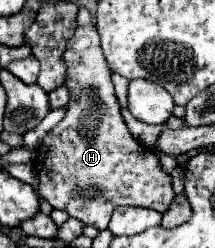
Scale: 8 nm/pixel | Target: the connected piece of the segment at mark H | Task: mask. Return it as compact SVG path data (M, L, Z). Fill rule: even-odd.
M93 24L79 26L73 34L73 38L67 42L67 50L63 54L65 64L67 64L67 88L71 92L71 104L67 110L67 116L47 132L43 144L37 150L35 156L35 170L39 176L39 192L41 196L57 210L65 210L69 216L81 220L87 226L95 226L97 230L105 230L109 226L111 214L117 206L143 206L143 208L153 208L159 212L165 212L173 200L173 188L171 188L171 176L161 170L159 158L143 148L131 132L127 130L121 108L111 84L111 70L107 66L107 60L101 52L101 38L99 32L95 30ZM97 188L95 196L83 196L75 194L75 190L89 190Z

